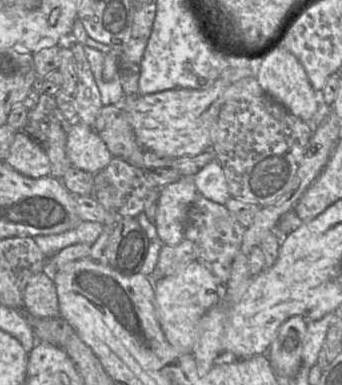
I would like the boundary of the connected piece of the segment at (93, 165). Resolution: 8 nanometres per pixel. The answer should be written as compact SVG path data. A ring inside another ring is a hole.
M78 120L71 122L66 154L72 167L92 175L107 167L113 157L93 127Z

